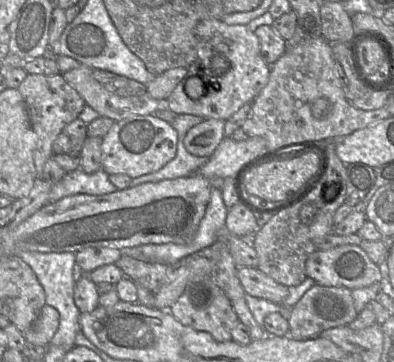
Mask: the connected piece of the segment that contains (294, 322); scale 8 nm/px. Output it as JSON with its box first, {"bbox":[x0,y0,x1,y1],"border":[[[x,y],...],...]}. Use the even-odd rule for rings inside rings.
{"bbox":[287,284,358,341],"border":[[[315,284],[290,308],[288,317],[289,332],[287,336],[299,341],[316,338],[325,330],[349,326],[357,316],[358,313],[355,309],[350,289]]]}

